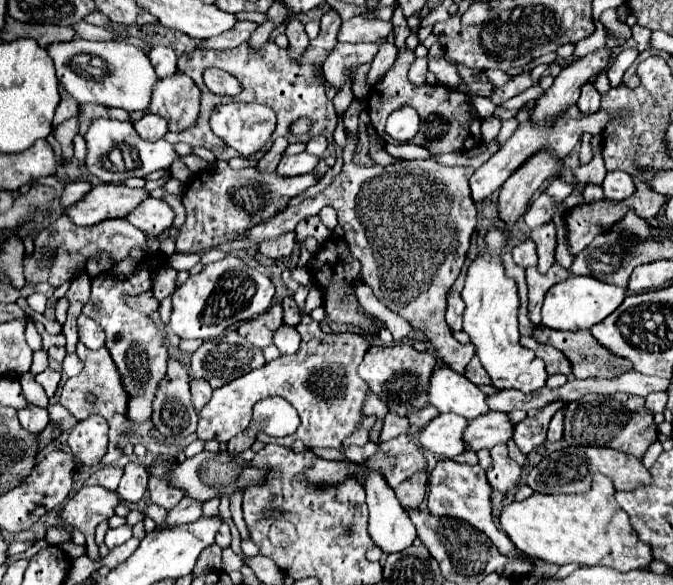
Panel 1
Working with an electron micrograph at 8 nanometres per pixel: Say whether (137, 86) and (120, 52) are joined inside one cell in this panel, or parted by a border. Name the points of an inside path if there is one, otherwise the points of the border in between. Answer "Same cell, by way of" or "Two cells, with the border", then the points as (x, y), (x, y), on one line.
Same cell, by way of (128, 69)

